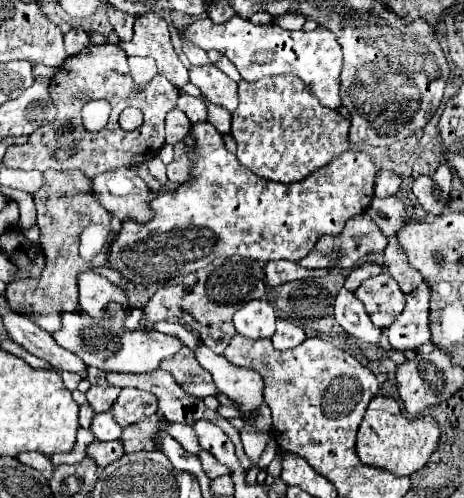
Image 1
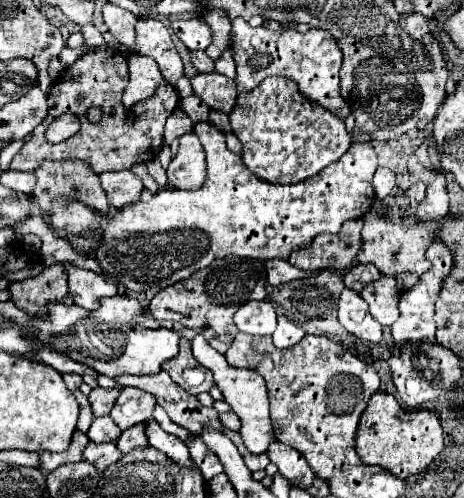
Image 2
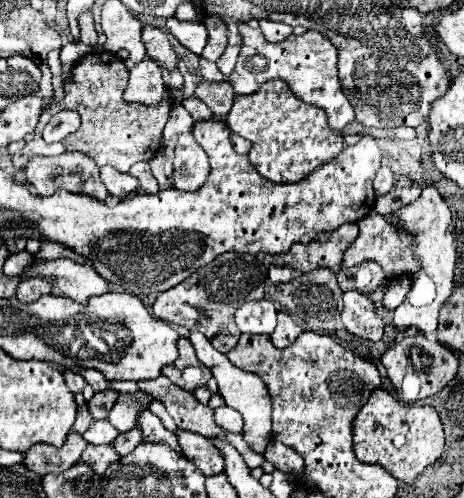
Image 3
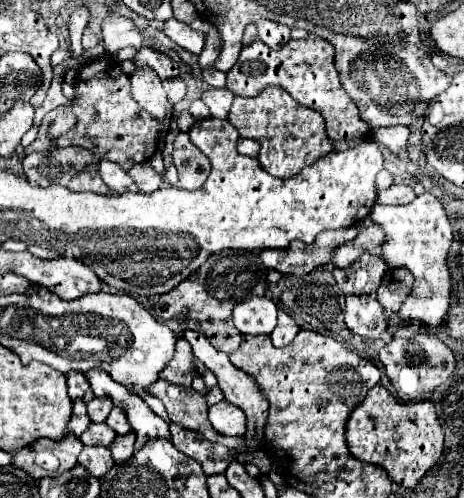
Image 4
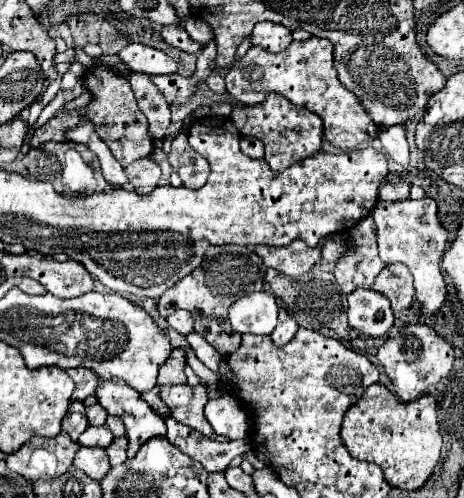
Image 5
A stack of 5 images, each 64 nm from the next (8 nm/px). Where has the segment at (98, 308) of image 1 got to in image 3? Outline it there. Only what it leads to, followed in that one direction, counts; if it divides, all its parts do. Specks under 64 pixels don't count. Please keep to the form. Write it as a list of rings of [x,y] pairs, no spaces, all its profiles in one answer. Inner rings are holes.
[[[68,258],[52,260],[52,262],[32,262],[26,268],[28,276],[48,276],[52,280],[58,296],[68,296],[74,302],[88,304],[88,298],[110,292],[108,282],[98,276],[98,272],[86,264],[76,264]]]

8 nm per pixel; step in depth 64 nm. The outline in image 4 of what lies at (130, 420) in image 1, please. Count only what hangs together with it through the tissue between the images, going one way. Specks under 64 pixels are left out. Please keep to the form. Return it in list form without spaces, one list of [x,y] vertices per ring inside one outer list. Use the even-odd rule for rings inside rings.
[[[114,406],[114,408],[112,408],[110,416],[106,418],[106,424],[108,424],[110,428],[114,428],[118,434],[126,434],[126,432],[130,430],[128,418],[126,418],[126,414],[124,414],[124,410],[122,410],[120,406]]]

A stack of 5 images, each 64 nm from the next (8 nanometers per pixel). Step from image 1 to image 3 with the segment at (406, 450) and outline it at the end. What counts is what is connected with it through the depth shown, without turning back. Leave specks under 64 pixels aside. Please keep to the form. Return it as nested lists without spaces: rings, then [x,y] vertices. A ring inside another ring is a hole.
[[[386,390],[372,392],[354,420],[354,454],[362,462],[380,464],[396,480],[412,482],[444,450],[444,430],[438,412],[430,406],[404,406]]]

